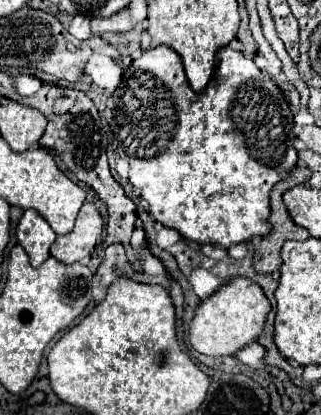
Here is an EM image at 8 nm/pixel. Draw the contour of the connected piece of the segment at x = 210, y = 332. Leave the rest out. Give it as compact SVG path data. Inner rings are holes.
M236 277L220 291L216 291L210 299L198 305L196 315L190 323L190 343L202 355L236 355L240 349L260 337L270 309L270 301L266 299L260 285L250 279Z

